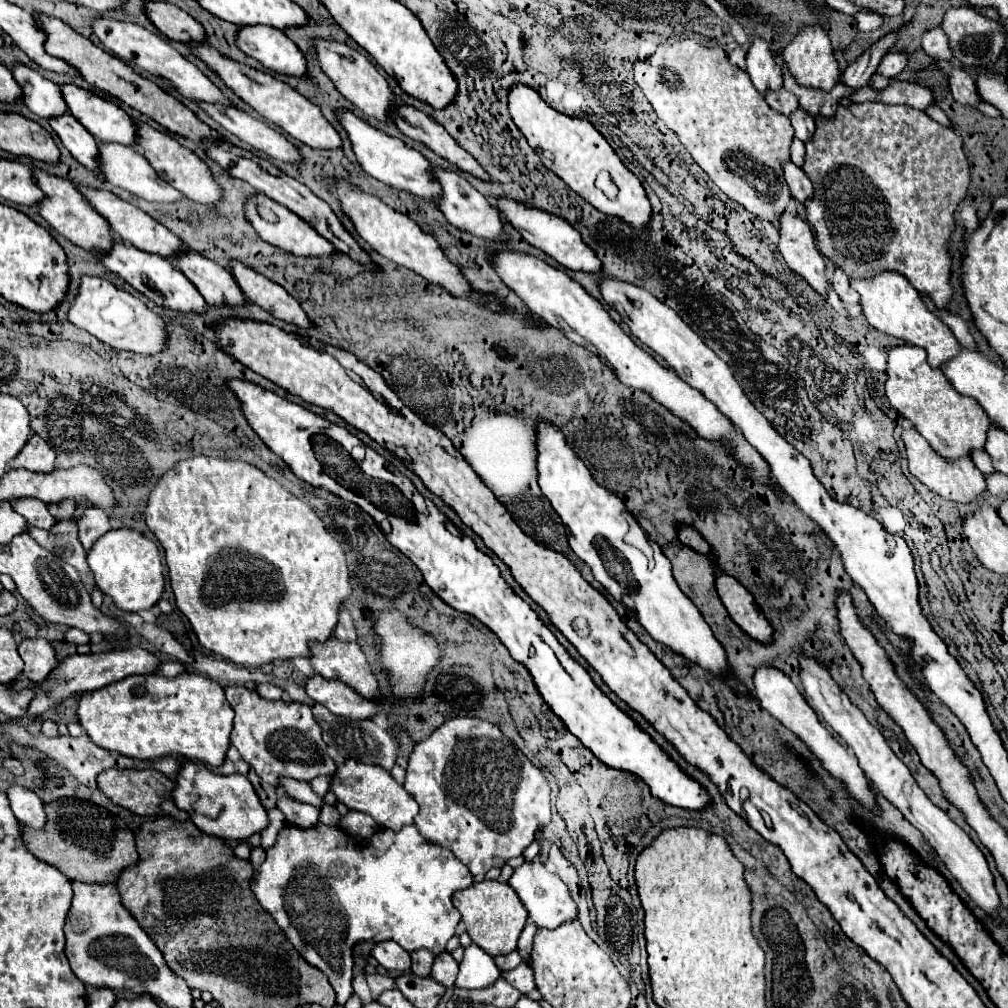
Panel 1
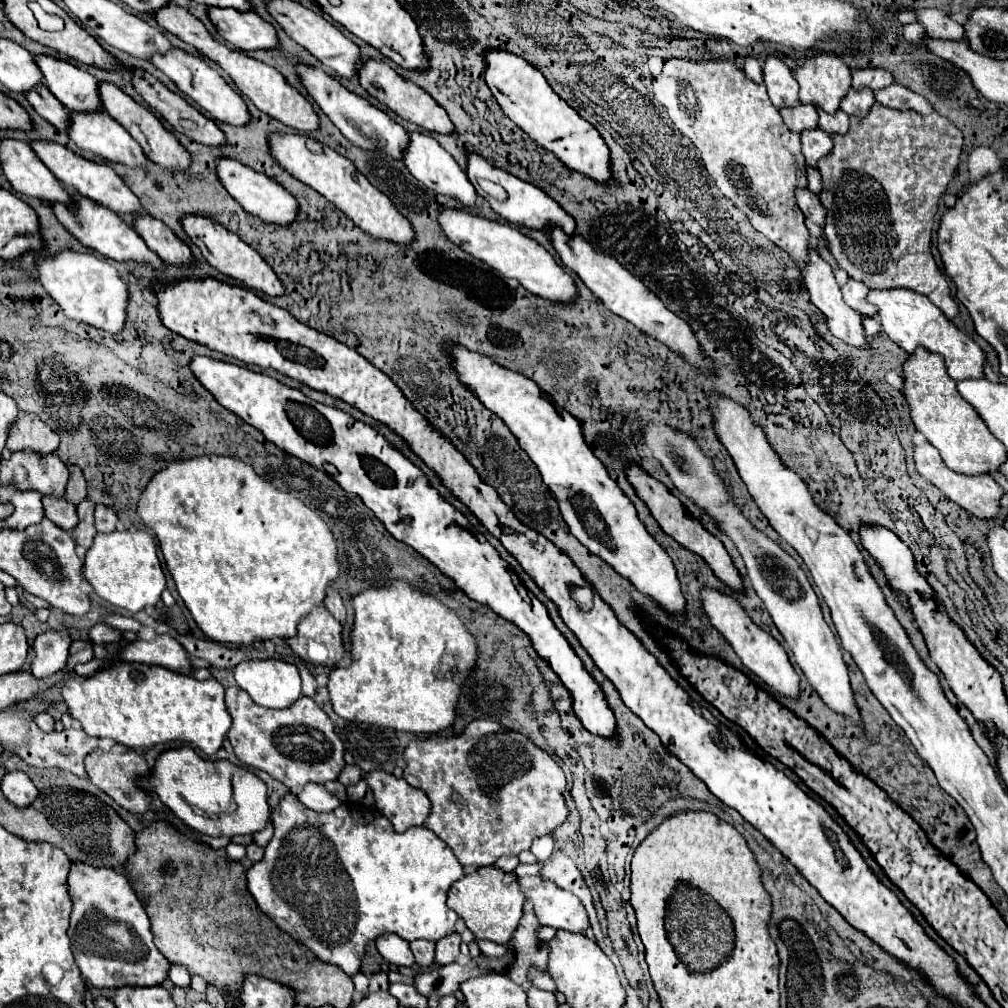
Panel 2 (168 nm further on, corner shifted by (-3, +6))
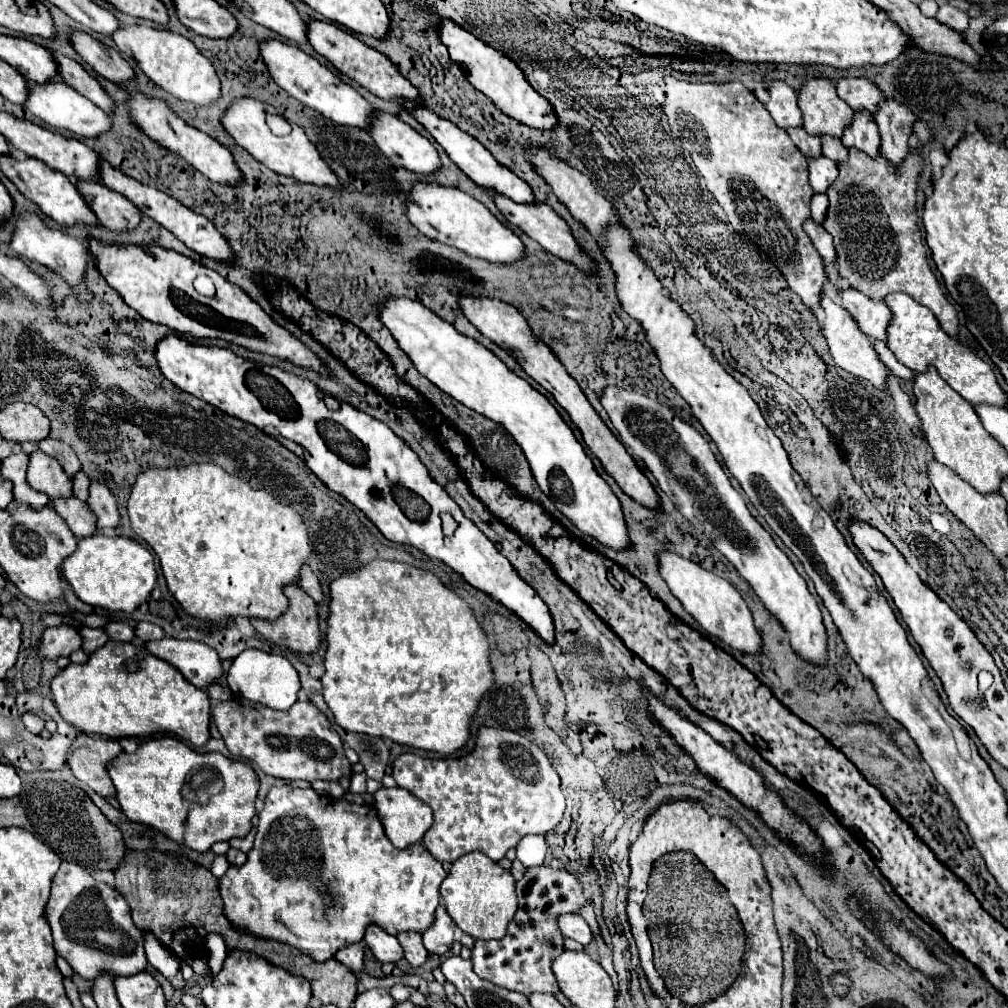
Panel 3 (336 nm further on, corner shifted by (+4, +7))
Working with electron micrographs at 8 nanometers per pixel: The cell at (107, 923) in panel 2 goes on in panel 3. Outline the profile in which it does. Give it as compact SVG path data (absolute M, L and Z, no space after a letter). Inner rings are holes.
M65 861L55 873L47 919L57 955L61 955L83 979L95 981L103 973L111 977L131 977L145 971L149 965L143 933L133 925L127 899L115 887L97 881L75 863Z

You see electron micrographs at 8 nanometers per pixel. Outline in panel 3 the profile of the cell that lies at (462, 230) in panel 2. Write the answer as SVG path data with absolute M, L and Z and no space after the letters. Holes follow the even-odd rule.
M415 183L407 207L409 207L409 221L433 241L445 243L471 257L479 257L489 263L507 265L525 259L523 241L509 227L505 227L485 205L481 205L479 201L475 201L473 197L455 187L443 187L437 183L433 185Z

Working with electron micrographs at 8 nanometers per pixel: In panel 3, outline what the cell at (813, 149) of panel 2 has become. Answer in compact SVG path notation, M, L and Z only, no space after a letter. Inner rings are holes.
M821 155L817 159L807 157L807 163L809 163L809 183L811 183L813 191L825 193L827 187L837 177L837 165L831 159L827 159L825 155Z

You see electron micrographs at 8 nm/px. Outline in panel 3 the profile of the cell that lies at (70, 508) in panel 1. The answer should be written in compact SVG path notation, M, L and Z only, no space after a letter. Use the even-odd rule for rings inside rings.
M47 437L47 439L43 439L43 441L39 443L39 449L41 449L43 453L47 453L49 457L55 457L55 459L61 463L63 471L65 471L71 479L81 471L81 463L79 463L75 451L73 451L67 443L61 443L61 441L55 441L55 439Z

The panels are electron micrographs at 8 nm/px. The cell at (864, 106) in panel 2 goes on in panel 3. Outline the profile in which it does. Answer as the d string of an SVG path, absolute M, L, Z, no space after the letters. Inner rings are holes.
M861 109L853 113L853 121L851 125L845 127L841 141L845 143L845 147L857 147L861 151L865 151L867 155L877 155L879 153L879 133L877 133L877 123L873 119L873 115L869 115L869 111Z

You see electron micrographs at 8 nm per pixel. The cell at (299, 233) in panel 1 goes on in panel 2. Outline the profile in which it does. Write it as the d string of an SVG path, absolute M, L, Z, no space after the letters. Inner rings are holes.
M220 156L214 160L216 164L216 176L222 182L222 186L228 190L228 194L250 214L262 218L264 222L274 222L274 224L290 224L294 222L296 214L298 214L298 204L296 200L280 186L276 184L276 180L270 180L268 176L248 168L246 164L234 160L234 158L226 158Z

